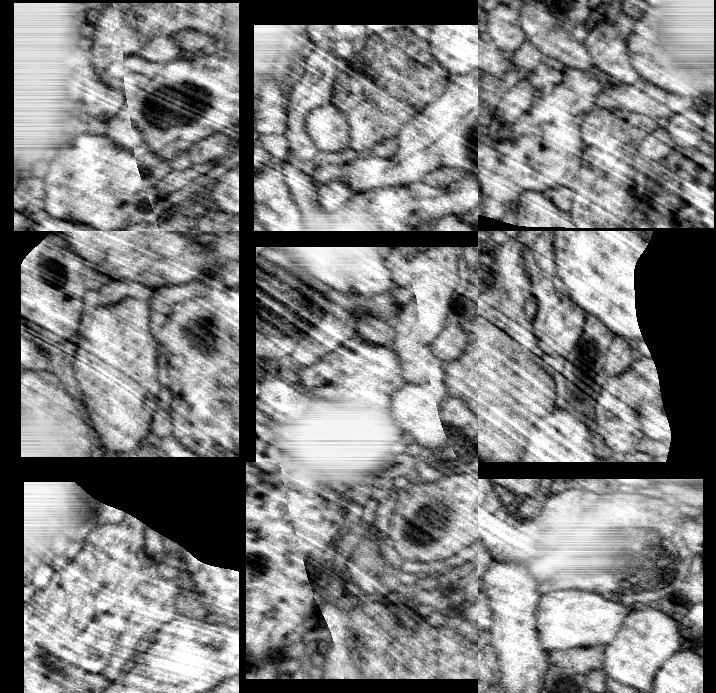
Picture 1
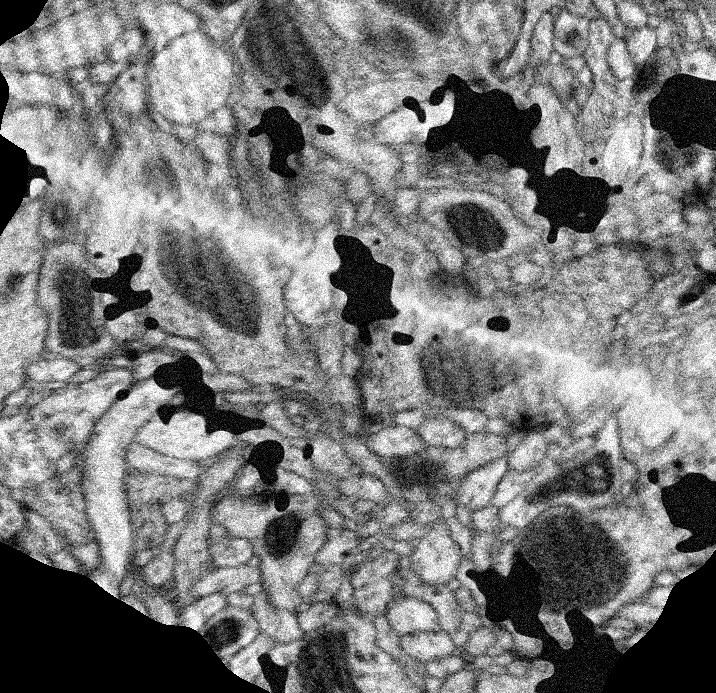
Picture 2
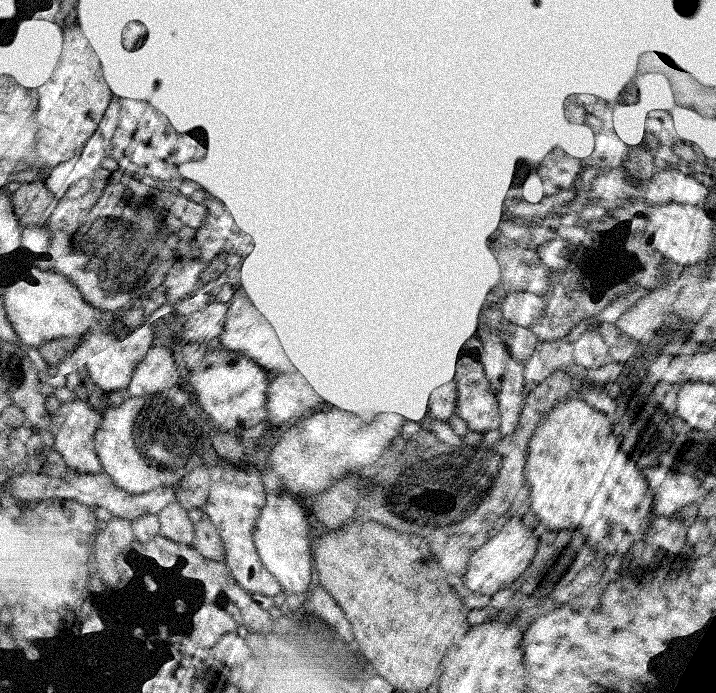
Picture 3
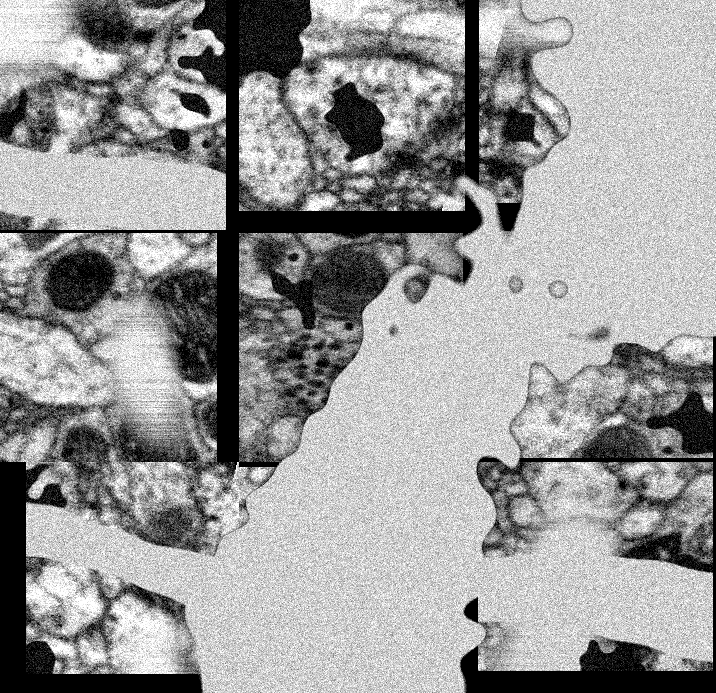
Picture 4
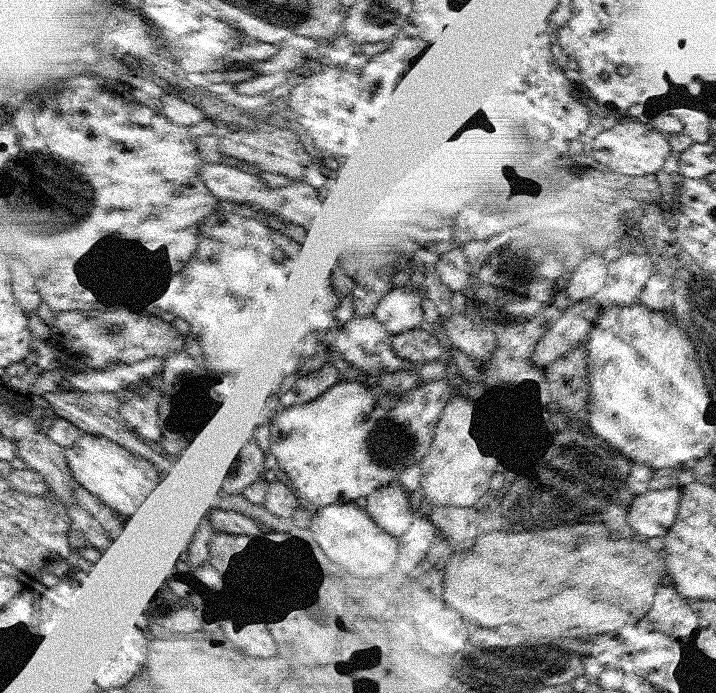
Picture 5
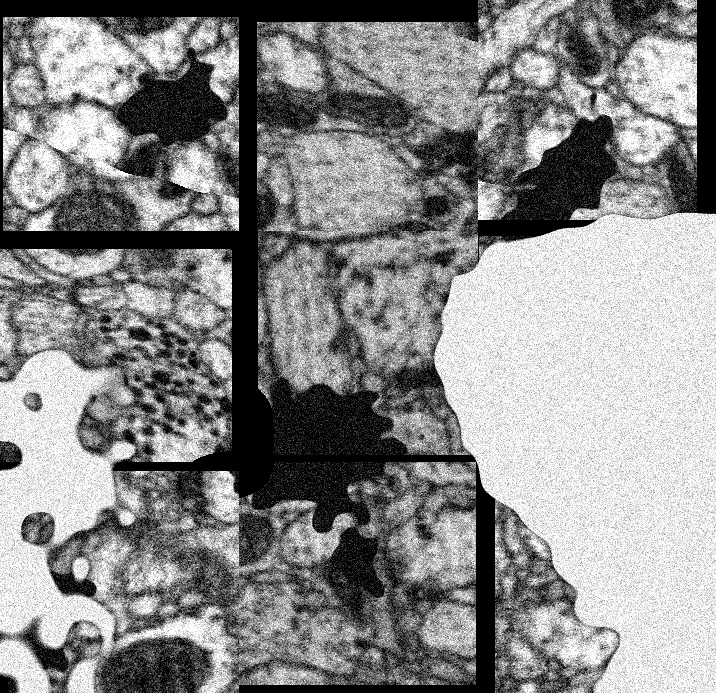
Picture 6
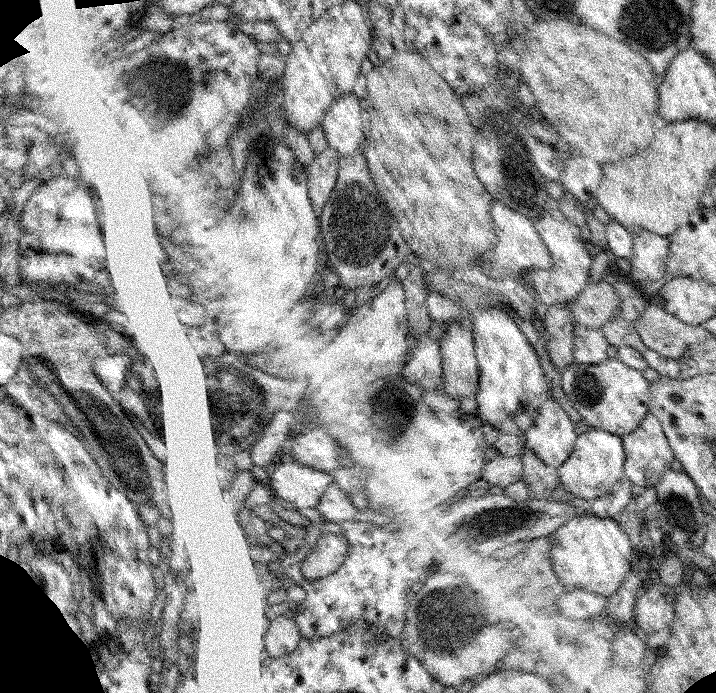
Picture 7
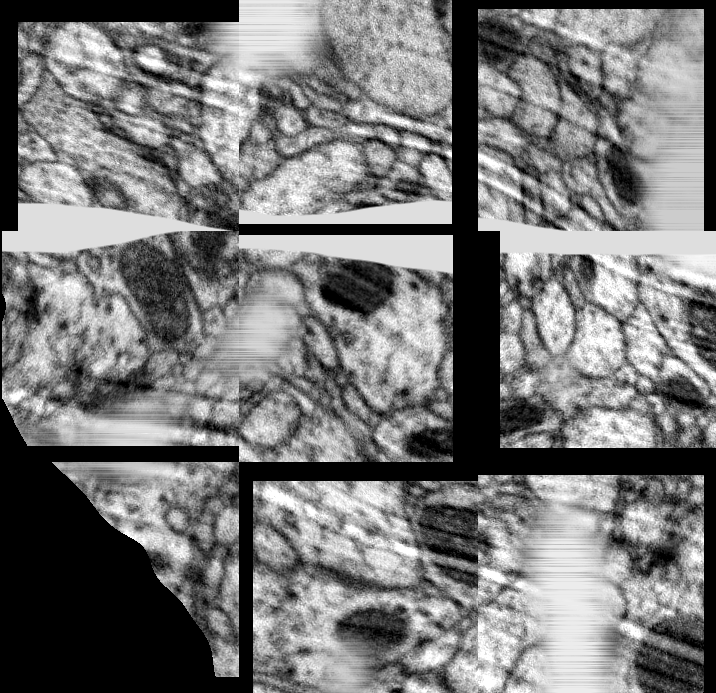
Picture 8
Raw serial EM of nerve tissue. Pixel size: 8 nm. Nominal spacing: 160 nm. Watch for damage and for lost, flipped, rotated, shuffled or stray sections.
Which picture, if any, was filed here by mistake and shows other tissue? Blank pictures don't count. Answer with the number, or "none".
2

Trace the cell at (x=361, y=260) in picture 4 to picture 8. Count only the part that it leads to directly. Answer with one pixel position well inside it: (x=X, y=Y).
(x=537, y=115)

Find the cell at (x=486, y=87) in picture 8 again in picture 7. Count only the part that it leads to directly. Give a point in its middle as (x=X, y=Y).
(x=522, y=243)

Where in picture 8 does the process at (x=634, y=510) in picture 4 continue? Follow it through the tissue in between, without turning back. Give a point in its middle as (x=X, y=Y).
(x=442, y=184)

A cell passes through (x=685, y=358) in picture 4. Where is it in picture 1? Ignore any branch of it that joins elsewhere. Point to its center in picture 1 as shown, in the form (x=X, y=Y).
(x=561, y=455)

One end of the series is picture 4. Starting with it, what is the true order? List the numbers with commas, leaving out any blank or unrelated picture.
4, 6, 1, 3, 5, 7, 8

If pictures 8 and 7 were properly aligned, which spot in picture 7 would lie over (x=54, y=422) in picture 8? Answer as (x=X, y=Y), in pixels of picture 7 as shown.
(x=43, y=561)

